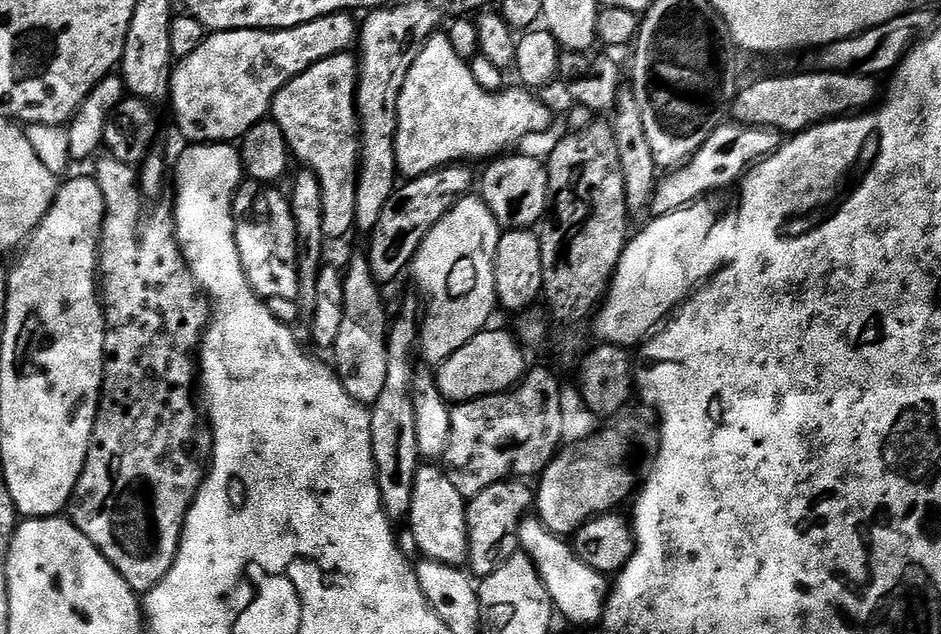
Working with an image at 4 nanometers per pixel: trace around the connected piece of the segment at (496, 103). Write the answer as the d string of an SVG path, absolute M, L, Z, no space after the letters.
M437 34L429 38L418 58L414 58L414 66L410 66L410 74L406 74L406 86L402 86L402 94L398 98L400 117L396 131L396 167L399 175L415 178L450 164L473 162L483 156L496 158L511 149L508 148L511 144L526 139L531 132L546 131L554 123L552 111L531 91L515 87L508 86L499 92L491 92L478 86L478 82L474 82L469 61L454 54L454 46L450 46L447 35Z

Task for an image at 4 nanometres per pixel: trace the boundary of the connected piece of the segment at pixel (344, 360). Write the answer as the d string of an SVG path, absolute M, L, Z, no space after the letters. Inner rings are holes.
M367 255L354 257L348 264L348 272L346 268L343 273L343 278L344 313L334 349L334 371L350 398L354 398L359 404L370 406L376 401L378 394L382 394L382 386L386 382L390 316L384 313L384 300L380 297L382 288L372 276Z

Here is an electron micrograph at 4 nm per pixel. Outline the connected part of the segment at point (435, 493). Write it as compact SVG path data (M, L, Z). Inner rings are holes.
M424 462L416 469L414 498L410 502L406 524L414 534L421 557L453 566L463 565L467 561L468 505L465 496L458 494L458 489L454 482L450 482L443 467Z

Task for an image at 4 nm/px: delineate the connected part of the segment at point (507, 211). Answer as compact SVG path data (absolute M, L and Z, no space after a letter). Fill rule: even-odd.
M504 154L501 155L499 158L493 159L491 161L492 164L489 166L488 169L485 170L484 172L484 177L481 178L479 177L478 180L478 192L479 195L482 197L484 205L487 206L487 208L490 210L490 214L494 214L494 218L498 223L500 223L501 229L504 230L511 230L513 228L531 228L535 229L537 225L543 221L547 211L548 211L548 170L545 164L545 161L543 159L540 160L535 160L534 157L532 156L508 156L512 154Z

